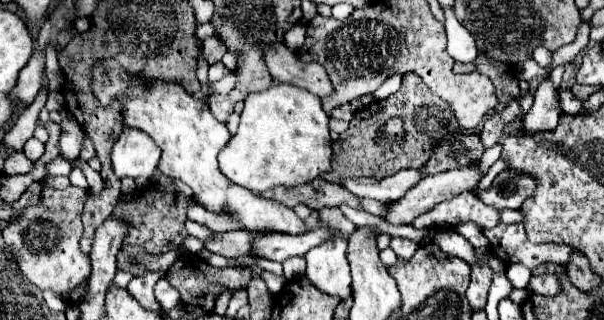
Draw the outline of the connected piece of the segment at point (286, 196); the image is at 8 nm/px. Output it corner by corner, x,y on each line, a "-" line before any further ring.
322,177
306,183
306,185
298,185
294,189
286,189
286,187
276,187
270,191
260,193
266,199
274,199
286,207
294,207
298,203
308,205
310,209
322,209
322,207
338,207
342,203
360,209
358,205
358,197
348,193
346,189
342,189
338,183
330,183

